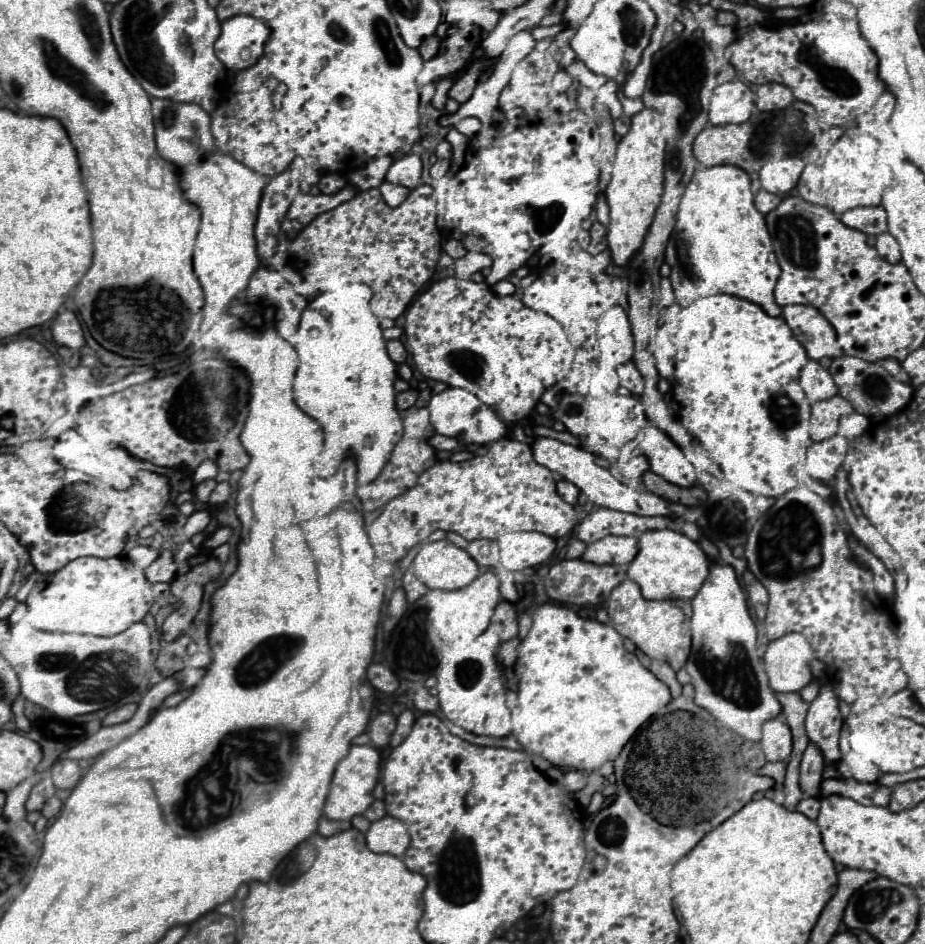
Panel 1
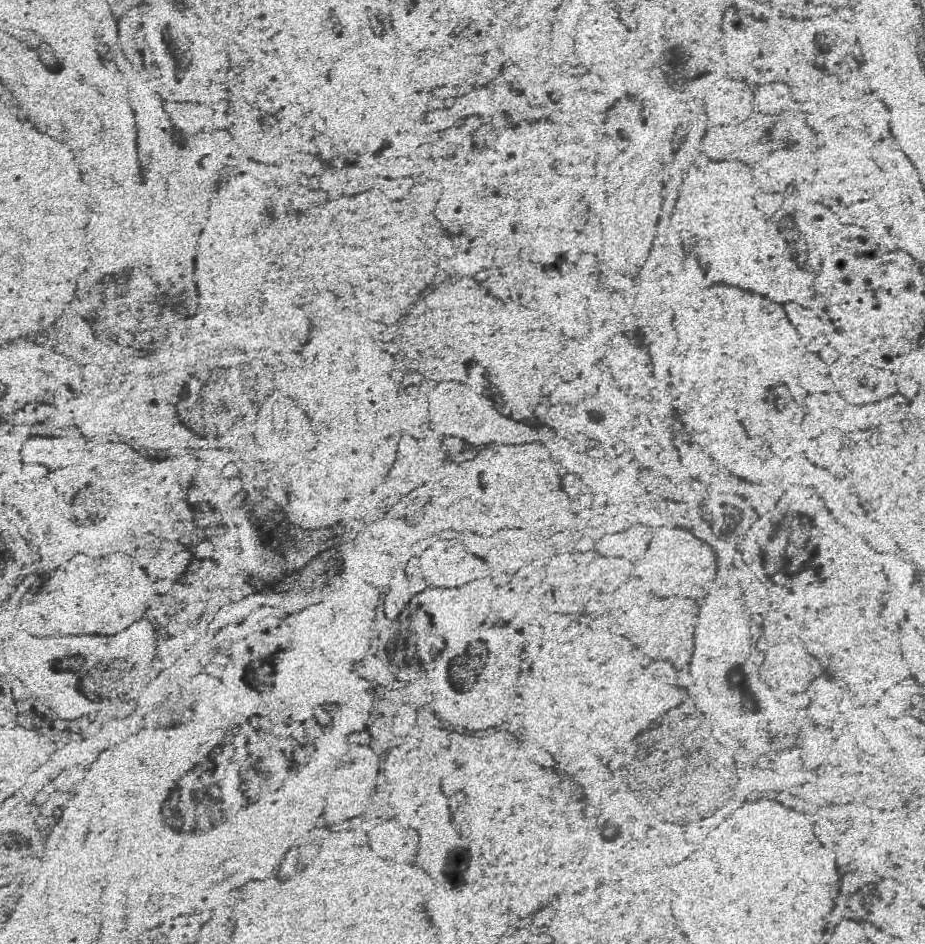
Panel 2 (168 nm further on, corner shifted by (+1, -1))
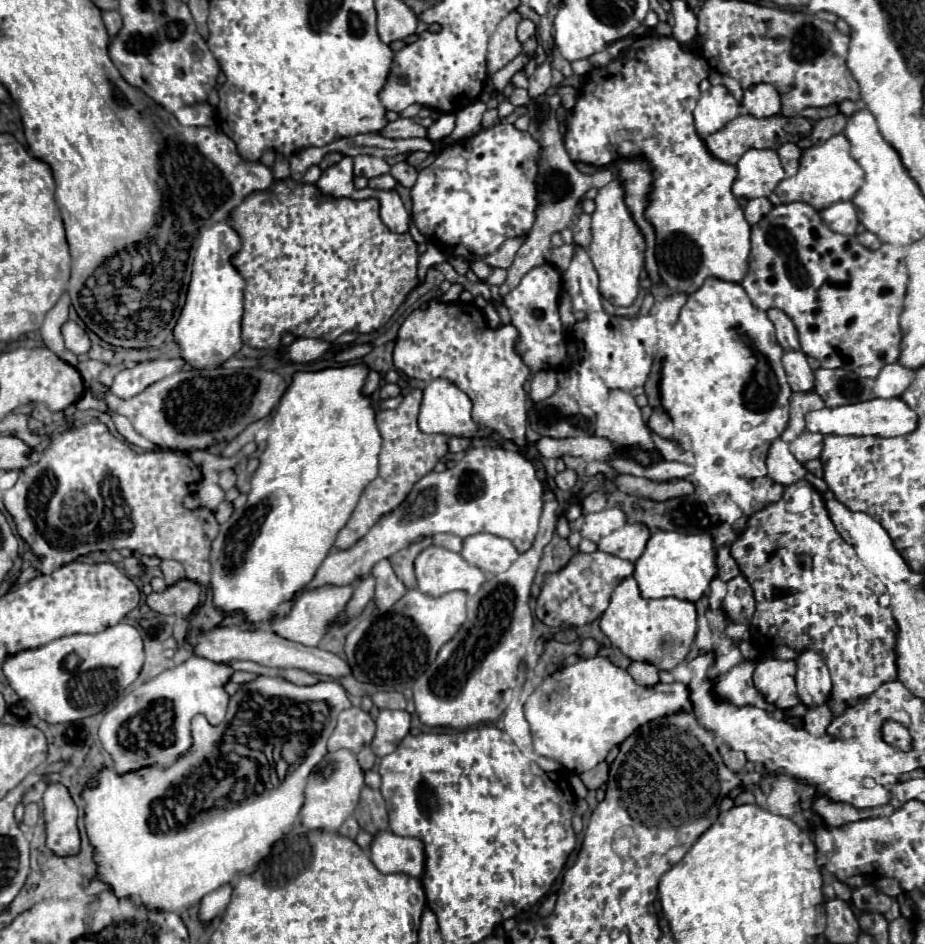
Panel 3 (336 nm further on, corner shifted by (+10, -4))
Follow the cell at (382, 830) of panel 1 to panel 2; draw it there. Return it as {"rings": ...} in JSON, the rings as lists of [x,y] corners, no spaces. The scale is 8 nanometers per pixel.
{"rings":[[[396,819],[374,825],[374,835],[370,839],[370,847],[378,859],[408,863],[416,857],[420,849],[418,833],[412,829],[404,829]]]}

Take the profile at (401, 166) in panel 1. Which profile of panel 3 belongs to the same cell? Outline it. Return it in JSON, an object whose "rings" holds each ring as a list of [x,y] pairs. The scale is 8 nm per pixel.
{"rings":[[[355,156],[353,168],[355,168],[353,170],[355,176],[365,176],[365,178],[381,176],[391,170],[391,166],[383,158],[373,158],[373,156]]]}

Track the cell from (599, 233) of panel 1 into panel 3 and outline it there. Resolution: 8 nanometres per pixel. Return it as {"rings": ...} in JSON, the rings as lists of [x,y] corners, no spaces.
{"rings":[[[581,214],[579,220],[573,226],[573,238],[575,238],[577,246],[587,248],[591,244],[591,230],[589,228],[591,228],[591,216],[589,214]]]}

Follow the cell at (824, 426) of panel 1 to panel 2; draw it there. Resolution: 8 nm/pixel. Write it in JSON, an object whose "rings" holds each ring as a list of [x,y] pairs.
{"rings":[[[836,391],[826,395],[808,395],[806,397],[806,417],[804,417],[804,437],[816,439],[824,431],[828,431],[828,419],[832,413],[842,409],[842,399]]]}

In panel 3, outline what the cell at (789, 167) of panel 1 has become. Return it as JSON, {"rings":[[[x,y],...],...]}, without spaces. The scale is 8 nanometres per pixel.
{"rings":[[[747,150],[737,162],[733,194],[747,200],[769,196],[783,178],[785,170],[775,150]]]}

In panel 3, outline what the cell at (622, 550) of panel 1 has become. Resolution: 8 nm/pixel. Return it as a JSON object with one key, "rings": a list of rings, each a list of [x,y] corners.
{"rings":[[[627,524],[615,532],[611,532],[609,536],[601,538],[597,548],[601,552],[607,552],[607,554],[613,554],[617,558],[623,558],[623,560],[629,560],[629,562],[635,562],[643,550],[645,550],[645,544],[649,540],[649,530],[647,526],[639,526],[639,524]]]}

